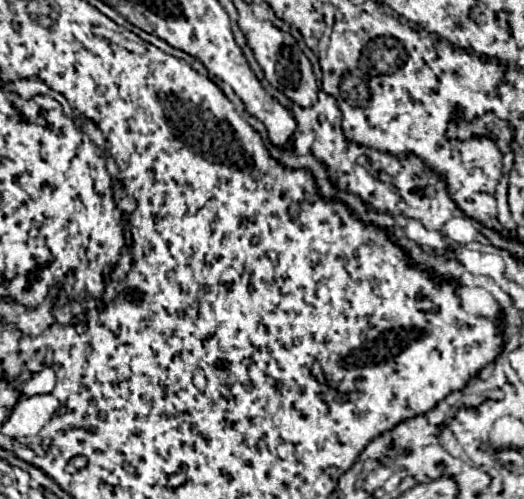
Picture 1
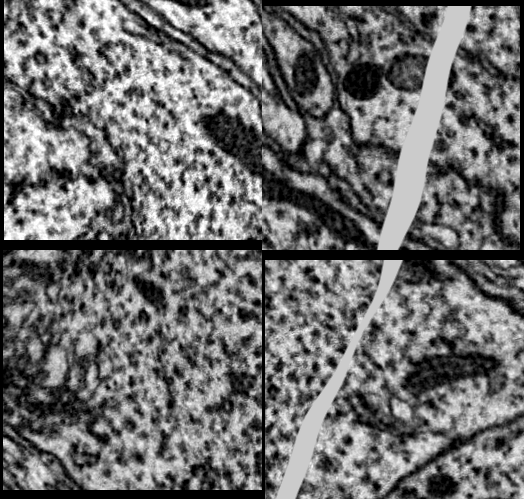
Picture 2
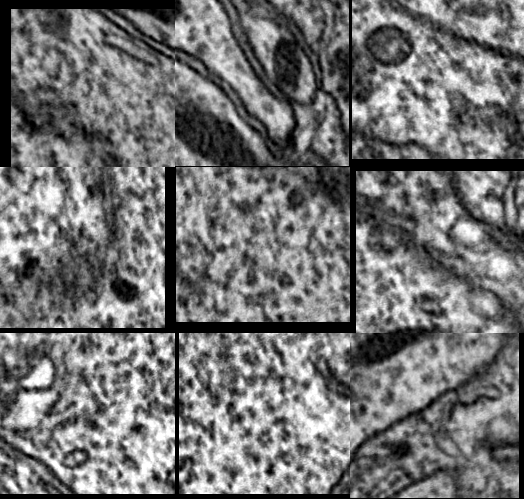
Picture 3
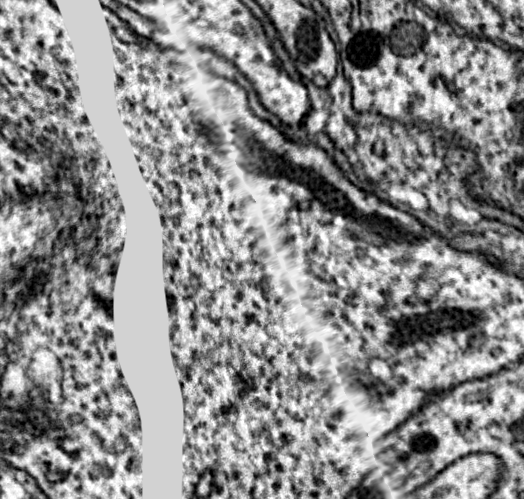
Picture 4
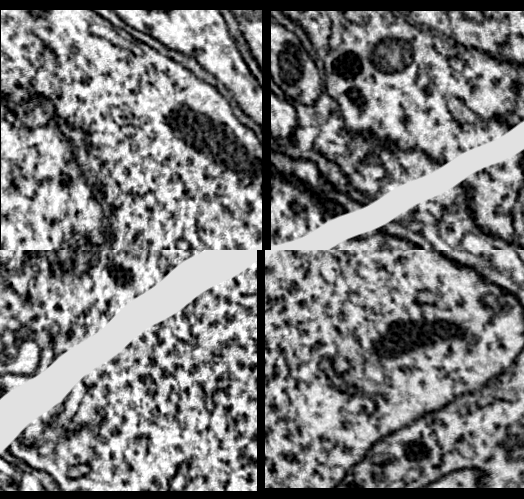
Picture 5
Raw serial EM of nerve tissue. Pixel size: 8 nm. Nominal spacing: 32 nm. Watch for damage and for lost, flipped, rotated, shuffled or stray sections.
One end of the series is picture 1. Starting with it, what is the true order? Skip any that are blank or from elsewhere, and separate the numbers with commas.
1, 3, 5, 2, 4

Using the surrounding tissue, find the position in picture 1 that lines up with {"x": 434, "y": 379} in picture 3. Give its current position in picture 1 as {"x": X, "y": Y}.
{"x": 439, "y": 381}

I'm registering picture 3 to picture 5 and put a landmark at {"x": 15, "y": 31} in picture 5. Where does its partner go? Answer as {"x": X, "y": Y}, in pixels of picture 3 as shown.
{"x": 32, "y": 42}

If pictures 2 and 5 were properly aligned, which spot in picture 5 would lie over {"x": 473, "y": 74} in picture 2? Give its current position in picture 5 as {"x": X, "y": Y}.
{"x": 435, "y": 47}

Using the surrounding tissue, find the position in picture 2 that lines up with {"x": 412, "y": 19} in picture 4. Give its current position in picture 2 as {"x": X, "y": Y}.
{"x": 419, "y": 52}

